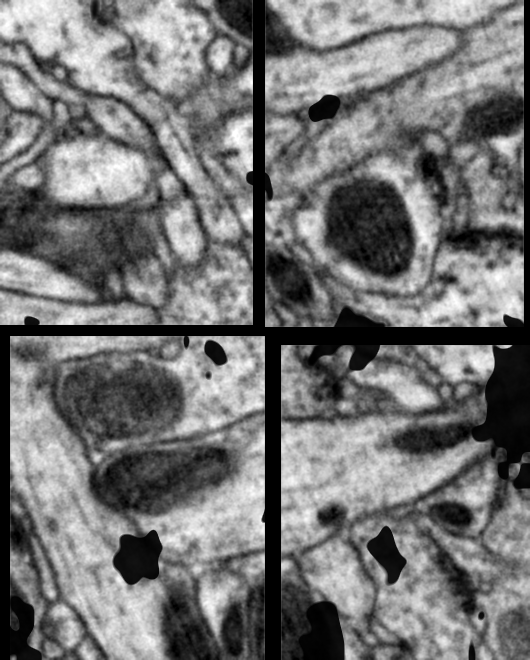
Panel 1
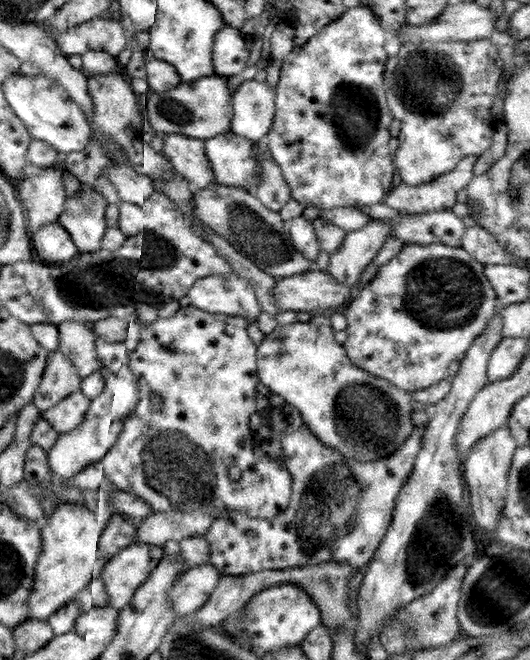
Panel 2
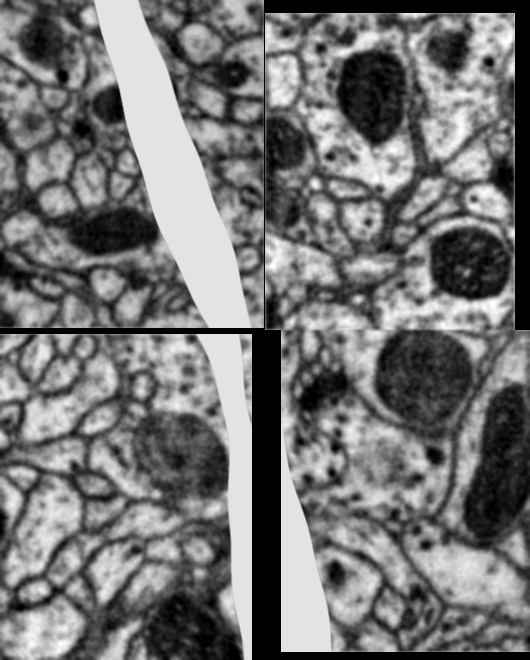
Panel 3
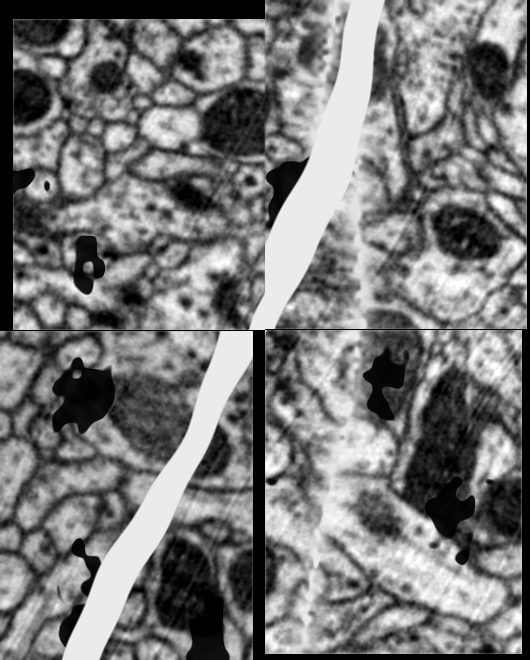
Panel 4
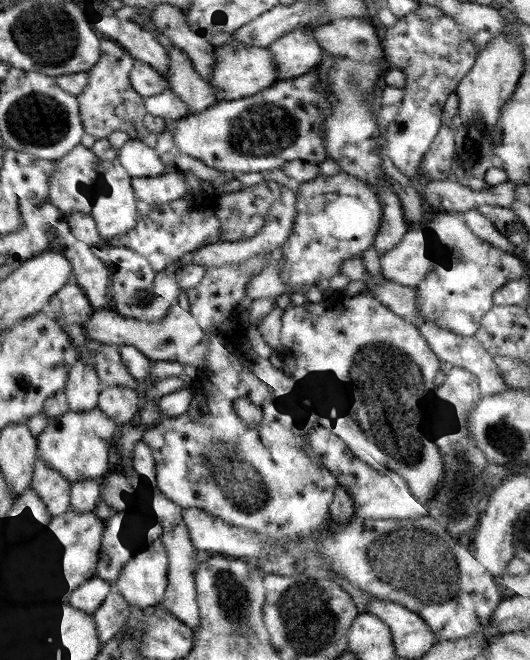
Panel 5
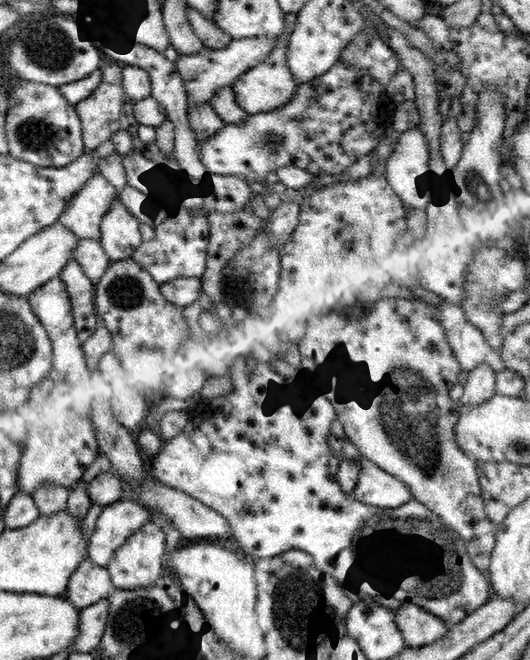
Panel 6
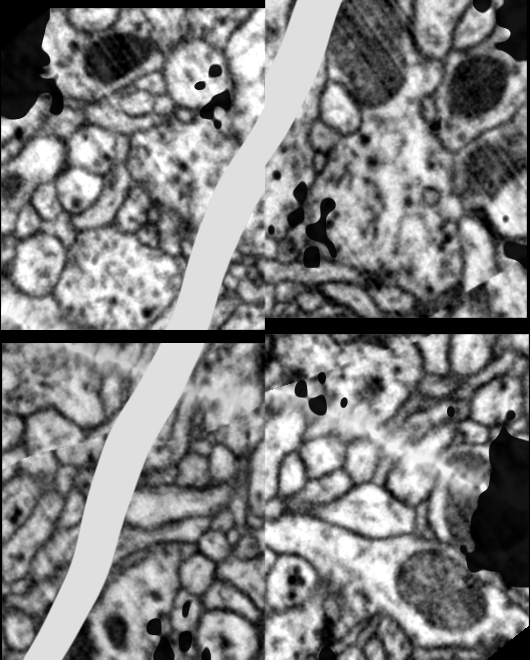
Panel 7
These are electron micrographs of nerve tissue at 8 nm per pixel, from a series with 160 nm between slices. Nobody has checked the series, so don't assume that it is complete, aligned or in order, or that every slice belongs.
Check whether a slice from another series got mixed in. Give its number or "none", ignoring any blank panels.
1

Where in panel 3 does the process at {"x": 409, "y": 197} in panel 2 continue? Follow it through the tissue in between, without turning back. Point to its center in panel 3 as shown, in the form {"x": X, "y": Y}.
{"x": 472, "y": 164}

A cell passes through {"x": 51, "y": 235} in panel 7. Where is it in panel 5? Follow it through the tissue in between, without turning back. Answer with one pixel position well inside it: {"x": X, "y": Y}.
{"x": 428, "y": 46}

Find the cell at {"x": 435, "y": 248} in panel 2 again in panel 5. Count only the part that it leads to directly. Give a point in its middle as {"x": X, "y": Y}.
{"x": 465, "y": 272}

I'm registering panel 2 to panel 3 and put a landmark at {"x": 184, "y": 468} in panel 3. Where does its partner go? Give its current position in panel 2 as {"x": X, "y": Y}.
{"x": 190, "y": 488}

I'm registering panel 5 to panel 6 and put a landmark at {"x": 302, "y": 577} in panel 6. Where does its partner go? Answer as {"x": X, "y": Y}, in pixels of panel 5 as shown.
{"x": 303, "y": 588}

